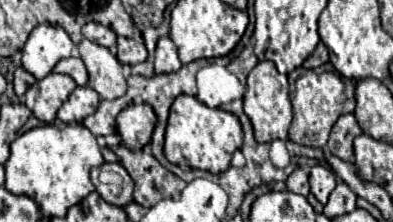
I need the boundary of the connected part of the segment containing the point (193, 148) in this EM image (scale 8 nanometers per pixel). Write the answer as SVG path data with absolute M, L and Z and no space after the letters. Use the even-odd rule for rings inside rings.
M180 95L174 101L168 117L166 143L164 143L164 155L170 163L218 175L230 167L232 153L240 147L242 147L242 127L236 115L224 109L210 109L192 95Z

